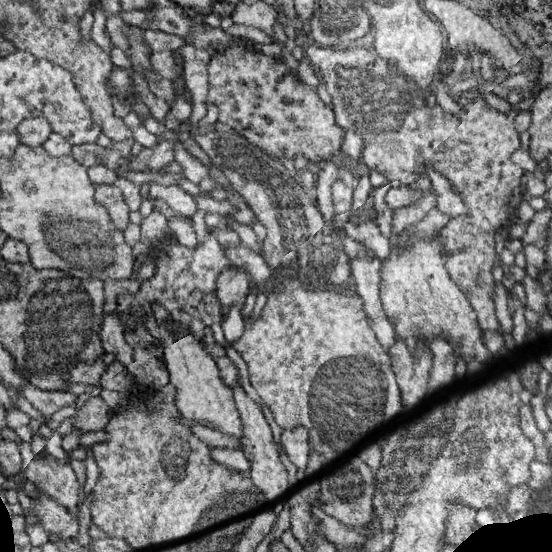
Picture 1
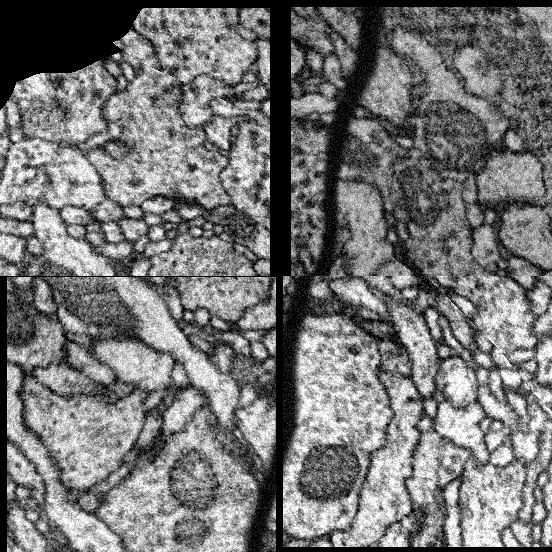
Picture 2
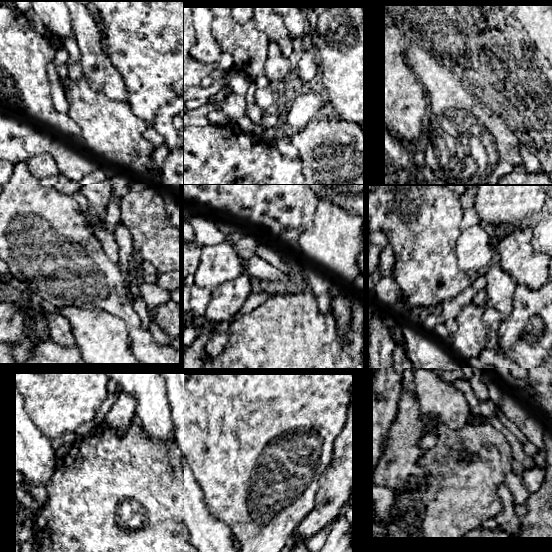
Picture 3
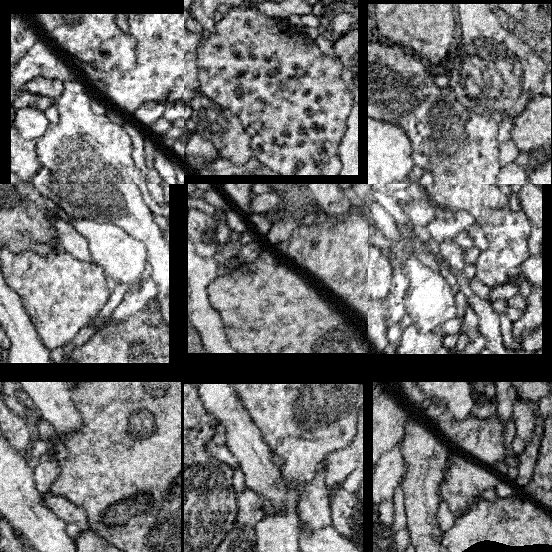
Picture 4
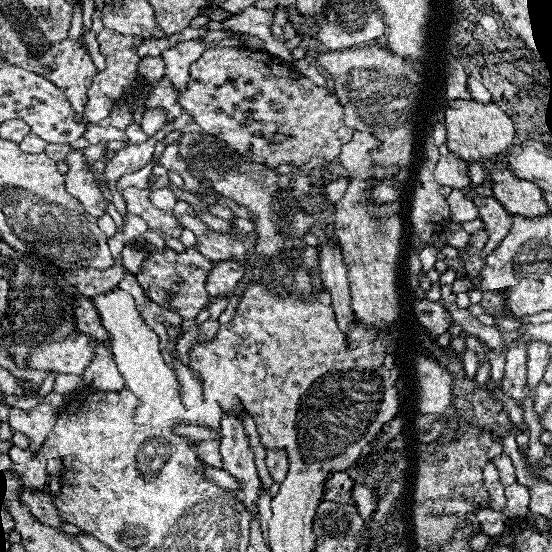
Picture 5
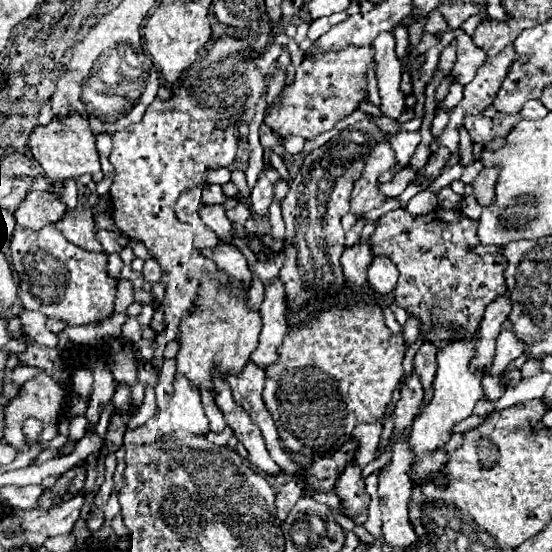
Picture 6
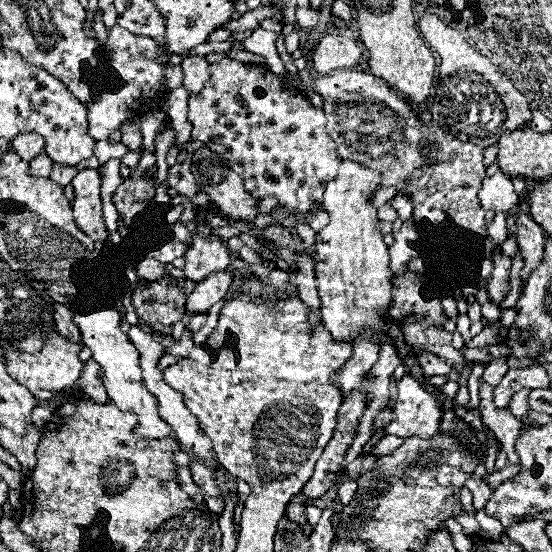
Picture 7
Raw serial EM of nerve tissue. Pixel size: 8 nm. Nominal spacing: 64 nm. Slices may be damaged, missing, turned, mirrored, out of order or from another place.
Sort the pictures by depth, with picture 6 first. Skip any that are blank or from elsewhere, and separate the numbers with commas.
6, 1, 5, 7, 3, 4, 2

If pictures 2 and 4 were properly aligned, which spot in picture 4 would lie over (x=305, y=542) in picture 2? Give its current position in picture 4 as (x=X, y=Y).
(x=297, y=463)

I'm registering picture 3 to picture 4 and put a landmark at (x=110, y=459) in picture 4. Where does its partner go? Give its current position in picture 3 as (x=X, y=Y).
(x=102, y=542)

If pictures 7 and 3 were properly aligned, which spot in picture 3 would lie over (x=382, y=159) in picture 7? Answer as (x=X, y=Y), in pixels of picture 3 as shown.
(x=355, y=204)

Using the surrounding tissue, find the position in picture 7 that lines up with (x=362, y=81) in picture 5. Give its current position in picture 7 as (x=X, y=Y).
(x=345, y=107)

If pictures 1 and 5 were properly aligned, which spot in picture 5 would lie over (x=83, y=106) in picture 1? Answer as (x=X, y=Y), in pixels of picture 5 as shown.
(x=62, y=109)

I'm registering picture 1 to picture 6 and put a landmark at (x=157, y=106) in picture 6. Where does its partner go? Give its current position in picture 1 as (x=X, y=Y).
(x=440, y=116)

